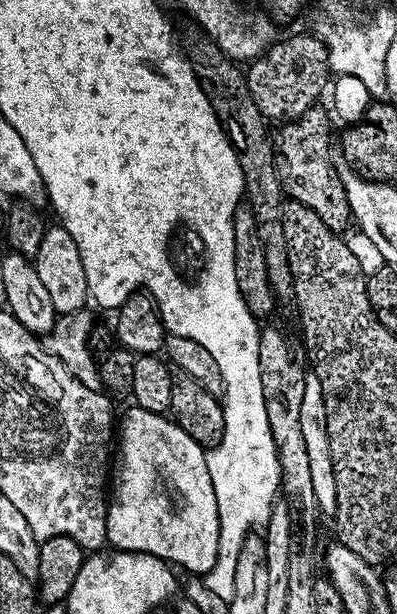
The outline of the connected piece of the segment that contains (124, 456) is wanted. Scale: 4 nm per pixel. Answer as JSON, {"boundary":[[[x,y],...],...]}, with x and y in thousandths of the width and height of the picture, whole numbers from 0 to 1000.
{"boundary":[[[325,660],[305,682],[300,678],[297,721],[300,715],[302,782],[292,787],[292,801],[285,806],[280,801],[272,813],[270,883],[297,897],[355,897],[446,925],[466,923],[466,932],[506,940],[521,936],[544,919],[554,850],[516,730],[421,674],[370,669],[340,660]]]}

